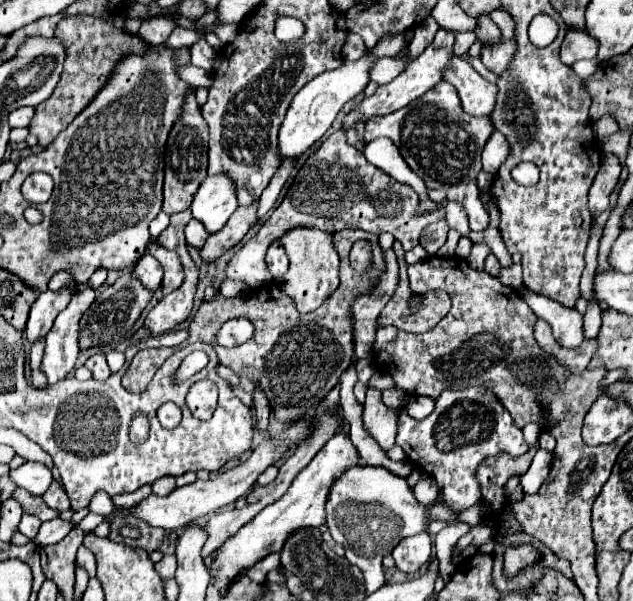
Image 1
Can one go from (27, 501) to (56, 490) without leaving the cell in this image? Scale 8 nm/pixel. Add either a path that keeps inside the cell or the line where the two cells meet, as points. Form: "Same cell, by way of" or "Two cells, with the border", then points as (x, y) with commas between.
Two cells, with the border (42, 495), (44, 502), (46, 502), (46, 504), (48, 504), (50, 508), (59, 510), (61, 513)

